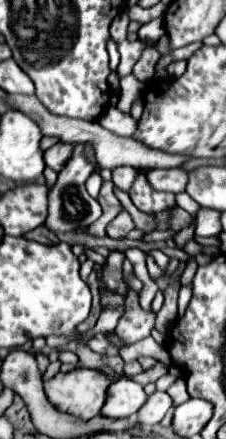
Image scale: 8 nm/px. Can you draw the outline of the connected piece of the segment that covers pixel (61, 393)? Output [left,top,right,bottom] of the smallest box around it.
[44,368,112,420]

